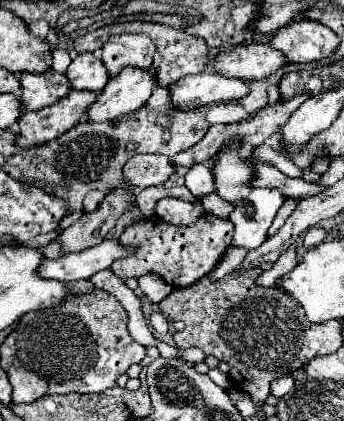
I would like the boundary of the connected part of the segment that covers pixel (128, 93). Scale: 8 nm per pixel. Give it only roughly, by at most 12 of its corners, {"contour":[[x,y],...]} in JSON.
{"contour":[[125,68],[89,106],[107,122],[139,110],[153,92],[149,70]]}

